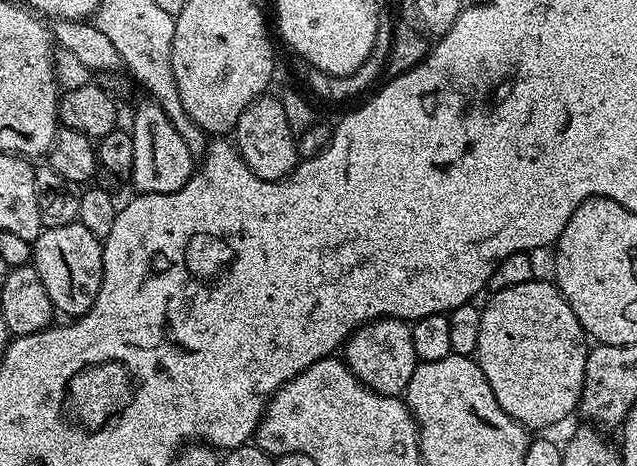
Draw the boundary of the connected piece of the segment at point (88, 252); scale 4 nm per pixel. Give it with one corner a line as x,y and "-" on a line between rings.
74,222
67,226
55,226
42,231
38,240
32,241
33,259
39,278
43,278
43,286
47,286
47,294
51,298
54,309
58,313
66,312
66,317
76,318
91,310
95,298
99,294
99,286
103,278
102,241
87,226

